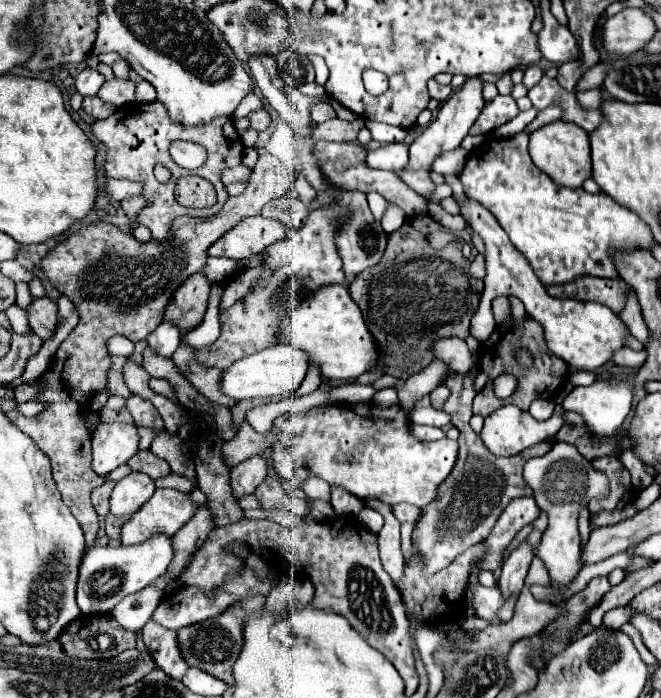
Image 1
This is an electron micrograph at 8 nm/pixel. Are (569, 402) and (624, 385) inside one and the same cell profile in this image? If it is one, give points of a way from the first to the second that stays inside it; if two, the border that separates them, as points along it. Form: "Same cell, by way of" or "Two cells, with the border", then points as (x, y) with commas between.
Same cell, by way of (572, 403)

